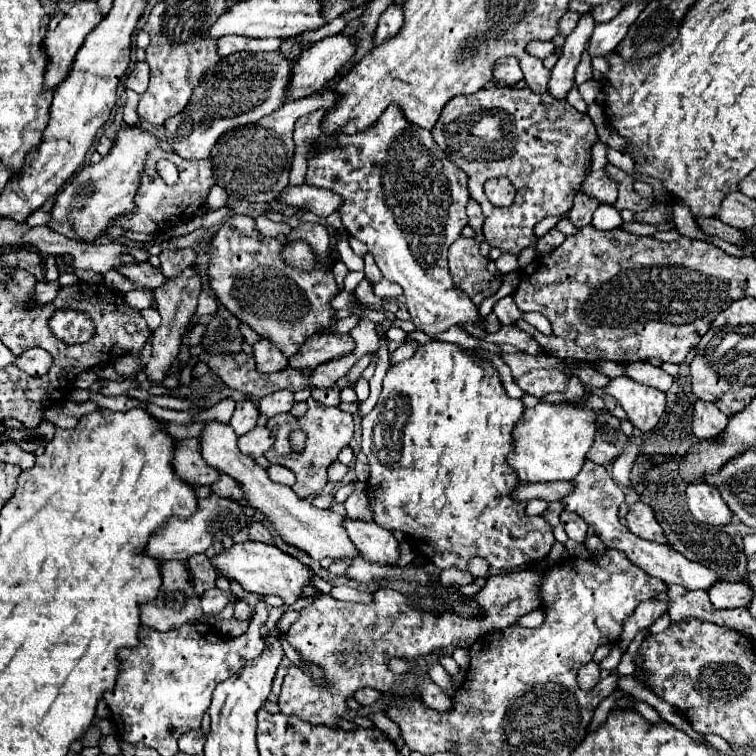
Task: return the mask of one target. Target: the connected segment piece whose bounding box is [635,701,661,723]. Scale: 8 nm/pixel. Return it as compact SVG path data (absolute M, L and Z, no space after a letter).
M643 701L635 703L635 709L637 709L637 711L639 711L647 721L651 721L651 723L659 723L659 721L661 721L659 713L657 713L651 705L647 705L647 703L643 703Z

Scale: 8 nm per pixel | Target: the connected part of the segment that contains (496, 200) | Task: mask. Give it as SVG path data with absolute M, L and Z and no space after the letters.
M500 177L487 180L484 192L493 205L508 207L514 201L516 189L507 178Z

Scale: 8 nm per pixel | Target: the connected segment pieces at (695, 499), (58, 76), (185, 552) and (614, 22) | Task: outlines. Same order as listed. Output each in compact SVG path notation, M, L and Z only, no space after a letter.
M691 483L687 487L687 499L689 499L689 511L691 515L705 523L705 525L727 525L733 517L733 513L723 505L723 499L719 497L719 491L707 483Z
M81 1L81 3L75 3L75 5L65 13L65 17L59 21L59 25L57 25L55 31L47 31L47 35L45 35L45 39L43 39L43 51L45 51L47 59L49 59L49 67L47 67L45 75L43 75L43 79L45 79L45 81L43 81L43 91L45 91L45 89L47 89L47 91L55 91L57 85L61 85L61 83L67 79L67 75L69 75L69 71L71 71L71 65L73 65L73 61L75 61L77 51L81 49L85 37L99 25L101 19L103 19L103 17L101 17L99 7L97 7L95 1Z
M209 495L205 499L199 499L197 511L187 521L181 521L179 517L169 517L165 521L165 525L159 527L157 533L153 533L151 539L147 541L145 553L153 559L159 559L159 561L169 561L169 559L187 561L187 557L193 557L197 553L205 553L213 545L213 541L219 539L221 535L233 535L243 525L247 525L247 517L241 511L239 503L235 503L231 499Z
M633 1L631 5L625 5L621 13L607 21L607 23L597 23L591 43L589 43L589 55L591 57L603 57L605 53L611 53L627 35L627 29L635 23L639 13L645 9L645 1Z

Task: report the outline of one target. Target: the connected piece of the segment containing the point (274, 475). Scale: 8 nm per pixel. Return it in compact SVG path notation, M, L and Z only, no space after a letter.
M269 465L267 475L269 475L271 481L281 483L281 485L289 485L291 487L295 483L295 475L287 467L281 467L281 465Z

